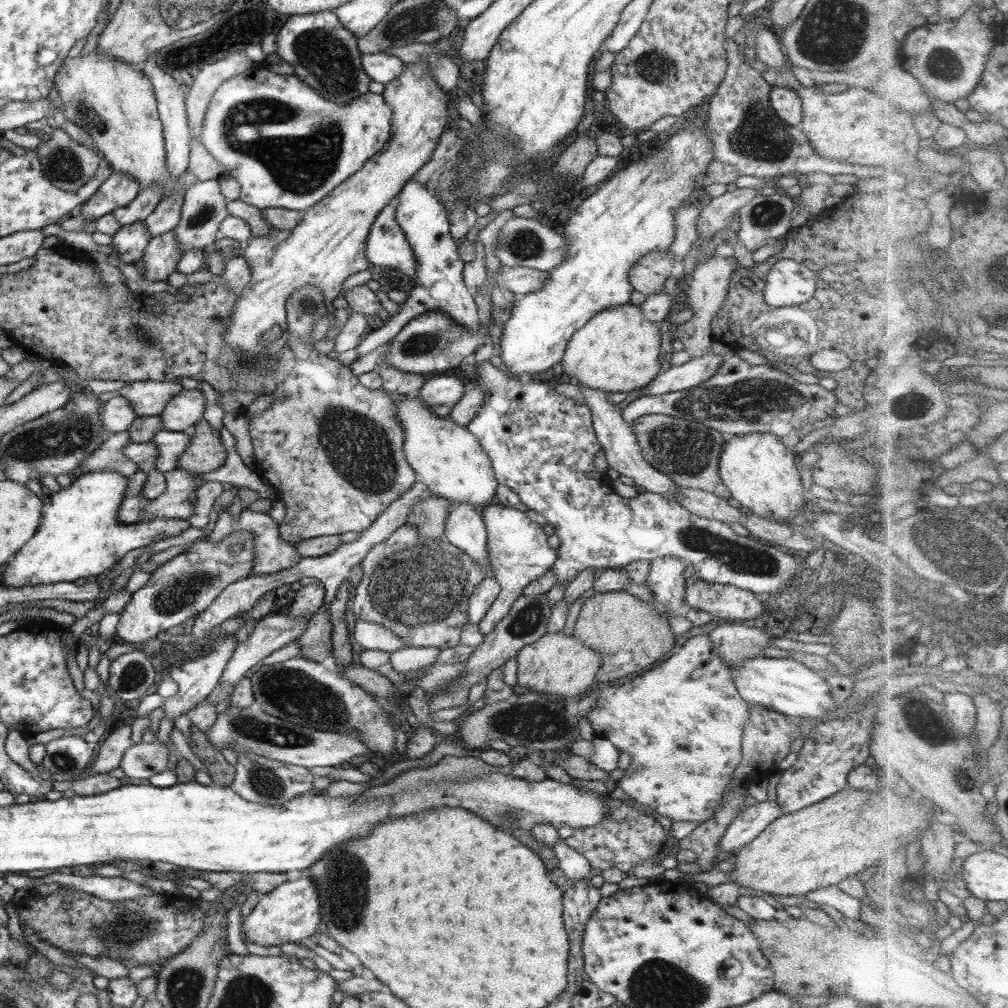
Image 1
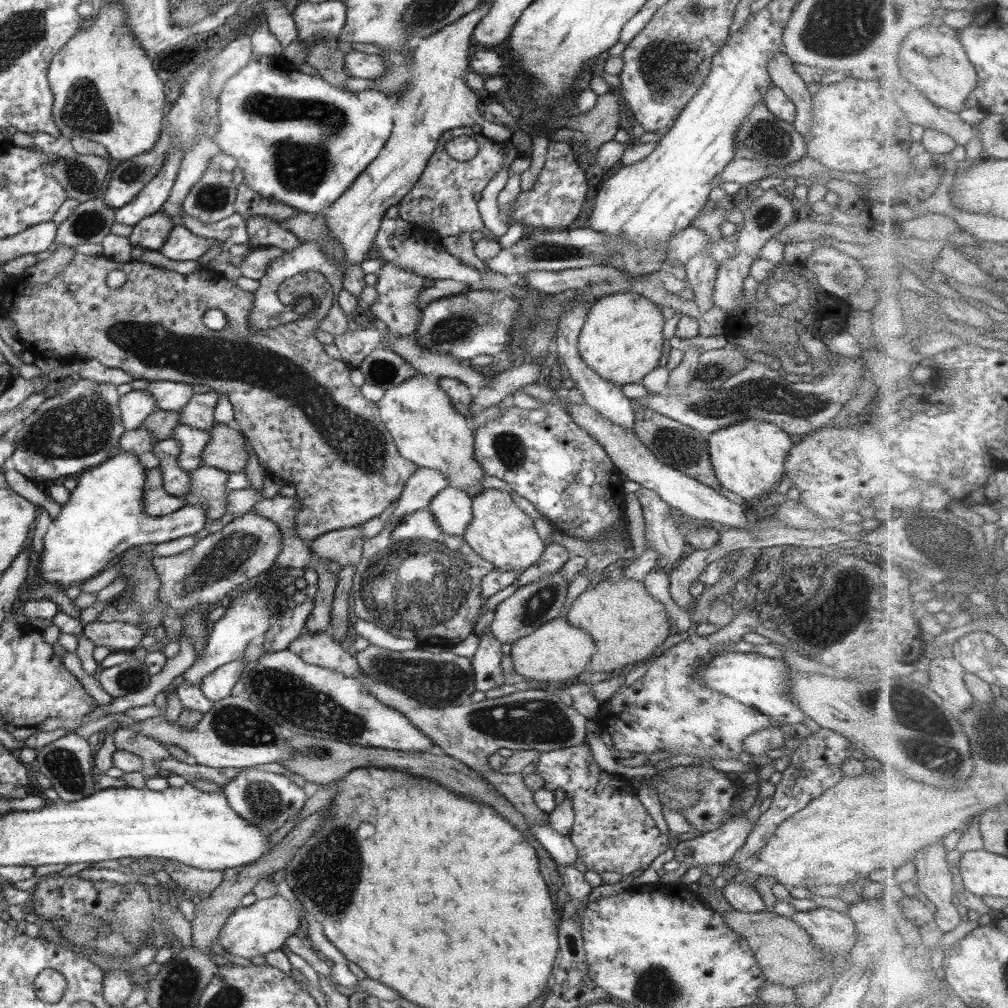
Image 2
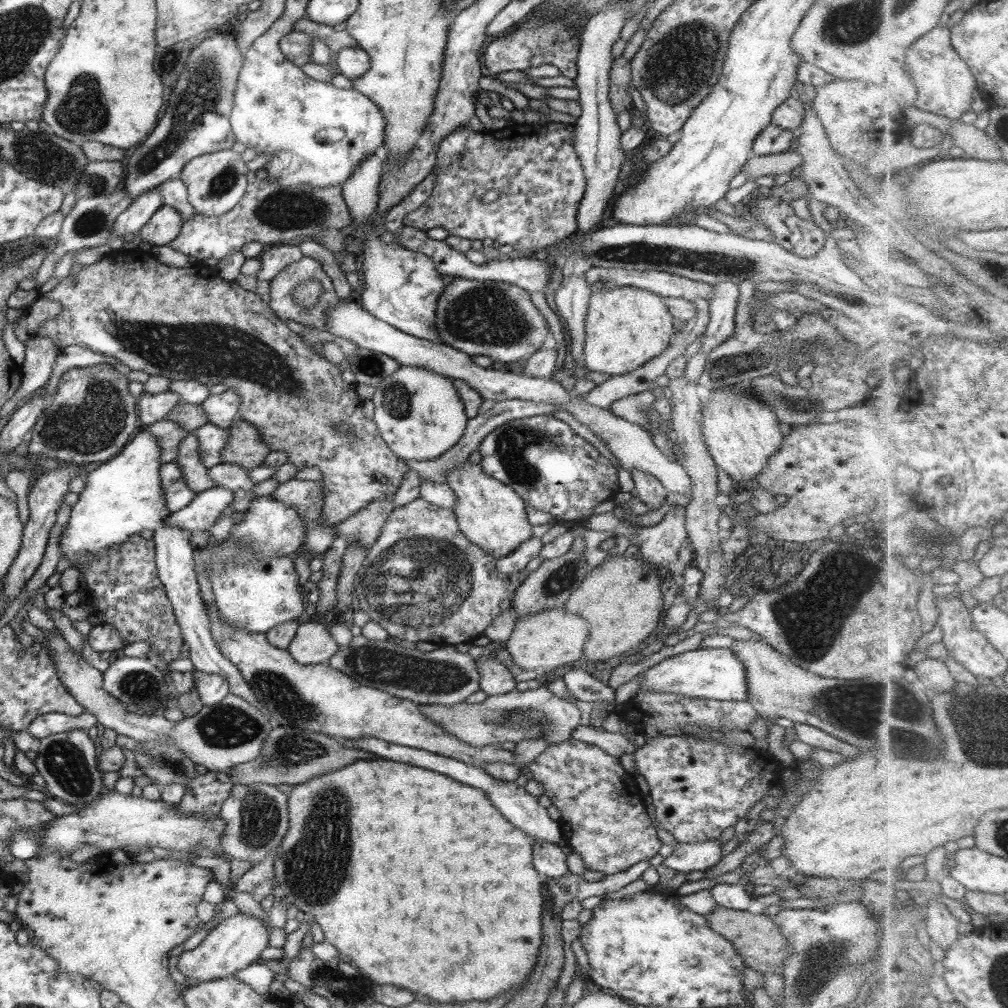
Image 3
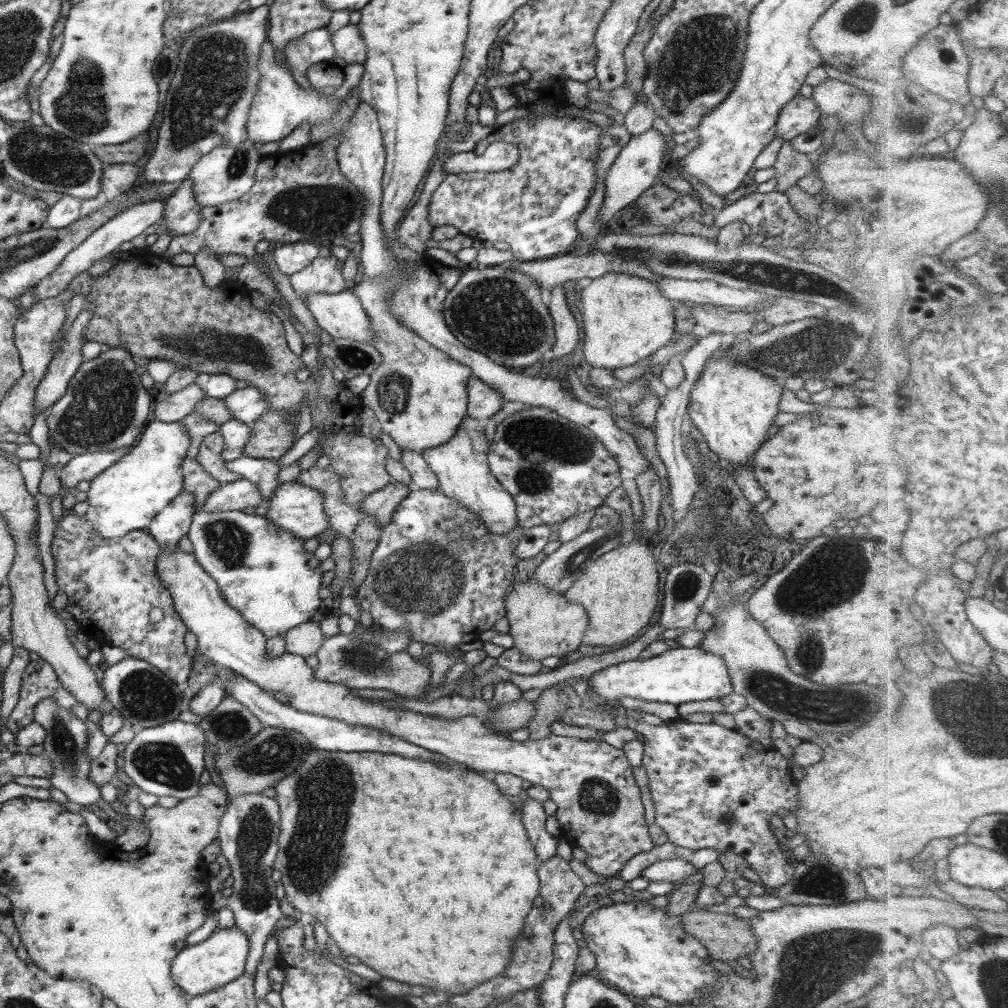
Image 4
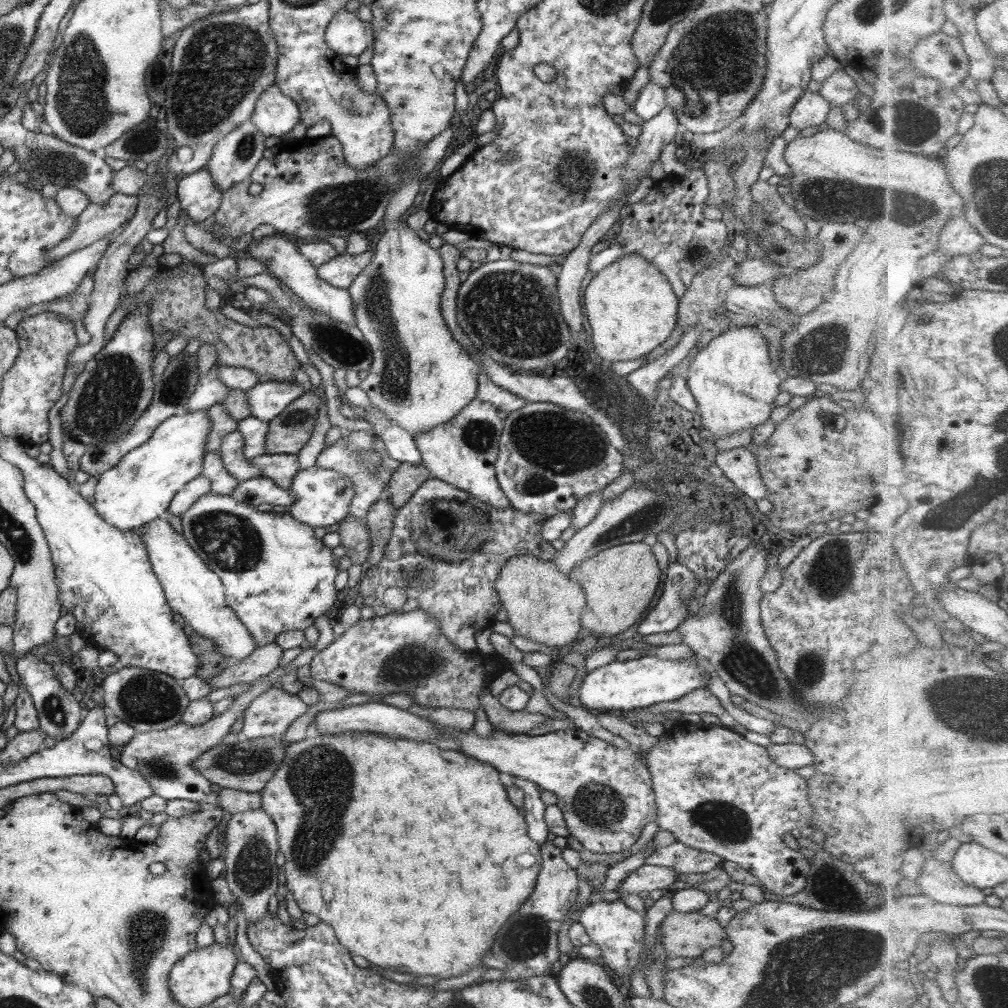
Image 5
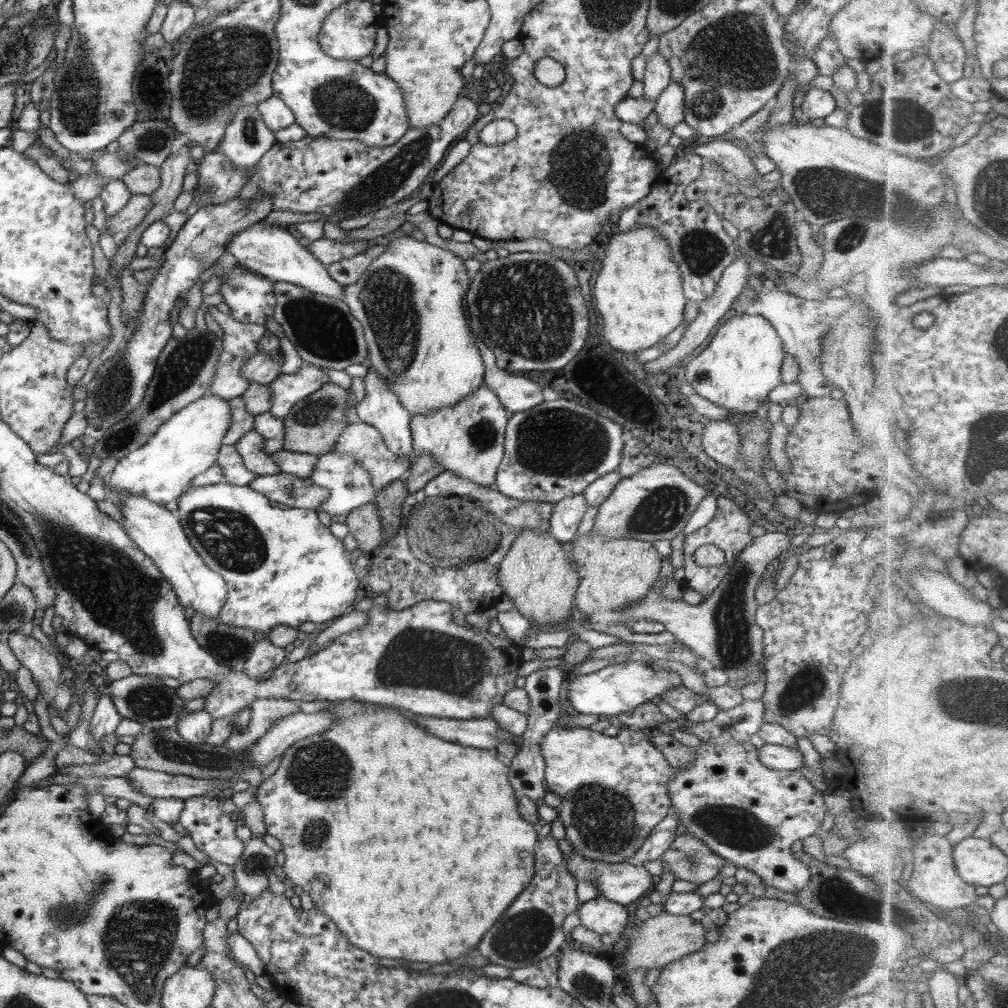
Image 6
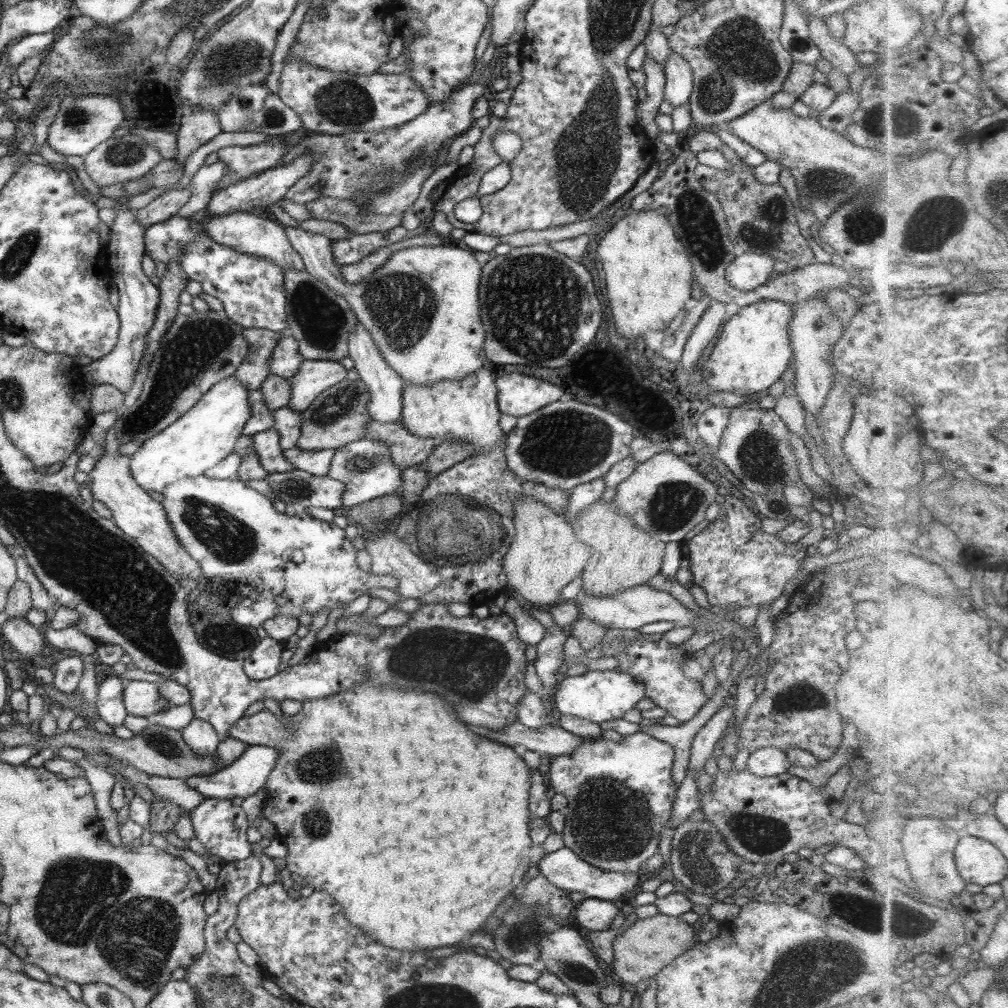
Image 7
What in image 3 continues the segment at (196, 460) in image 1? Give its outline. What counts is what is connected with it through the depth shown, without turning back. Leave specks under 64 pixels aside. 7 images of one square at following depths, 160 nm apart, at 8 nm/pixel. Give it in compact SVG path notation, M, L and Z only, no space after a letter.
M238 418L229 426L229 439L220 454L222 462L243 466L248 470L263 464L270 454L269 446L251 422Z

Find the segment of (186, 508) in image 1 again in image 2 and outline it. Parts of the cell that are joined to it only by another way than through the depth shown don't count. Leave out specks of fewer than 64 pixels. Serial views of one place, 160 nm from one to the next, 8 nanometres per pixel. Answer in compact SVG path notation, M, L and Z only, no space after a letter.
M202 465L200 468L191 471L191 487L185 496L180 496L185 500L185 505L202 505L208 509L210 521L220 519L227 512L227 491L226 482L228 482L229 472L217 469L208 465Z

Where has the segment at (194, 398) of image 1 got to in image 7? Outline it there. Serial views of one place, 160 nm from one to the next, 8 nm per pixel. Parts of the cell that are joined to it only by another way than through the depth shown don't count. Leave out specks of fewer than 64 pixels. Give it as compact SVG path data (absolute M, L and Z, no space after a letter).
M304 359L297 373L289 379L291 397L288 407L300 412L306 410L321 392L346 379L347 372L348 369L338 361Z

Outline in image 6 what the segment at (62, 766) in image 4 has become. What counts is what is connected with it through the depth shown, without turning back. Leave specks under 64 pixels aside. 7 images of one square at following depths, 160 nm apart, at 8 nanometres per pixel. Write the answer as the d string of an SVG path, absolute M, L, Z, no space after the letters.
M22 631L11 632L9 633L7 642L16 658L22 664L22 668L27 669L30 674L32 674L32 680L34 680L34 684L38 686L40 700L44 704L46 703L48 712L49 707L55 709L58 713L56 717L64 720L68 708L72 706L71 701L74 695L74 690L71 687L71 684L65 682L62 677L62 658L46 650L46 648L42 646L42 643L32 637L30 633L27 634Z

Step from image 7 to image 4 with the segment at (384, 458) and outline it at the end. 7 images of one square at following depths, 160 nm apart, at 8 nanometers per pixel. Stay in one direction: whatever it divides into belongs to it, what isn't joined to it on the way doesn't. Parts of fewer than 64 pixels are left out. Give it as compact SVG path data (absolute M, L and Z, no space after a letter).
M286 481L280 484L267 505L270 507L268 513L264 515L267 521L279 526L279 529L294 534L295 537L304 540L314 538L329 527L329 520L323 505L323 494L298 481Z

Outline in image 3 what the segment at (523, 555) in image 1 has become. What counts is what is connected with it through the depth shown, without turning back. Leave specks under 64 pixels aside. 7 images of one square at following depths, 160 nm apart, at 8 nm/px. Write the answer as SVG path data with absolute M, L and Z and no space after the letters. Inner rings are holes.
M466 461L463 465L455 466L445 476L445 480L456 495L453 511L459 529L481 549L502 558L532 536L532 525L528 523L524 499L511 486L488 476L480 463ZM489 654L476 659L476 668L480 674L480 690L488 696L509 694L517 691L516 680L498 658L491 659Z

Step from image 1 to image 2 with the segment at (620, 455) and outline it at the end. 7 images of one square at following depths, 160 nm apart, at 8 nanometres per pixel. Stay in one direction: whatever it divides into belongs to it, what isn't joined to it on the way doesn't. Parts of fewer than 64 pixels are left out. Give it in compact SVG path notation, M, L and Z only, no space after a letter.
M574 306L572 310L564 312L558 321L556 335L556 352L558 352L559 366L563 369L565 376L576 382L578 390L584 395L586 404L595 408L600 415L609 418L612 422L619 424L621 427L633 429L635 423L635 412L633 408L633 400L628 398L622 392L622 386L614 384L592 370L580 356L578 348L578 337L581 333L581 328L586 321L586 316L589 314L586 306Z

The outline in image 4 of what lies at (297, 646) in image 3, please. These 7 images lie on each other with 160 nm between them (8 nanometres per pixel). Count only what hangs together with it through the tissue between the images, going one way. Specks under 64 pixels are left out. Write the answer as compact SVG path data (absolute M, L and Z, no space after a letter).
M310 620L287 630L283 637L286 652L307 658L316 656L316 651L322 646L326 636L321 631L319 623Z

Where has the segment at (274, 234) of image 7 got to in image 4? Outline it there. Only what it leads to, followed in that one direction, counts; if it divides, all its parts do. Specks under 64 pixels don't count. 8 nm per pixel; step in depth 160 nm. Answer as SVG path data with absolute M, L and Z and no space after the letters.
M352 291L310 293L305 304L315 321L333 338L347 338L373 346L374 331L359 298Z

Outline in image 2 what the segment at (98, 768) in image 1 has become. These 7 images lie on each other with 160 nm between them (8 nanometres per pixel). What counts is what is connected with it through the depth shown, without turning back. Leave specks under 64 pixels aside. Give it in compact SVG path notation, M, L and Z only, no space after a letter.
M128 726L118 727L113 734L116 749L139 756L145 767L152 766L153 762L160 761L162 758L172 756L169 753L170 749L165 745L132 731Z

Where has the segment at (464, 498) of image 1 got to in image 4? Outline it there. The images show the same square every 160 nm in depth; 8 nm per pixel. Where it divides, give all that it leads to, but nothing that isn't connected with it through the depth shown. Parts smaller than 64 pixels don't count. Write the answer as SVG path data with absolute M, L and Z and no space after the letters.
M400 271L371 279L359 277L353 286L353 293L359 298L374 331L373 346L382 357L378 368L369 374L370 383L358 395L362 406L374 410L381 430L388 433L401 450L423 454L424 450L443 445L456 434L467 415L467 387L474 374L469 366L433 347L388 310L386 298L391 296L399 280L407 276L406 271Z

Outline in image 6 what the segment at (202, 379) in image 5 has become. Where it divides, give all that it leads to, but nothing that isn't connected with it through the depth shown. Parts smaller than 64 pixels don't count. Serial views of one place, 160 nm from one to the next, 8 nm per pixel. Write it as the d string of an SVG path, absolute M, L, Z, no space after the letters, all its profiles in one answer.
M208 306L208 314L214 321L220 324L223 330L223 347L221 350L221 356L219 356L219 362L216 362L216 370L213 381L209 386L210 394L219 396L230 400L231 398L240 397L246 392L246 389L250 386L251 380L248 380L245 376L242 376L241 366L247 362L247 360L254 356L258 350L258 343L267 331L263 324L250 324L249 322L238 322L220 312L215 306Z

